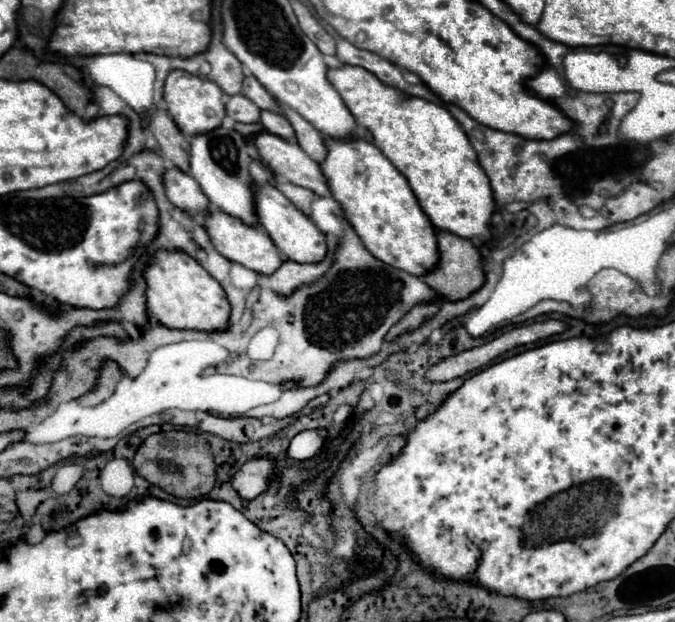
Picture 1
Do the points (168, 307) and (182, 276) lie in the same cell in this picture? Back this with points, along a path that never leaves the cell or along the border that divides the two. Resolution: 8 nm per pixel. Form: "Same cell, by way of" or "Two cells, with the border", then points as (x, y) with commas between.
Same cell, by way of (174, 290)

